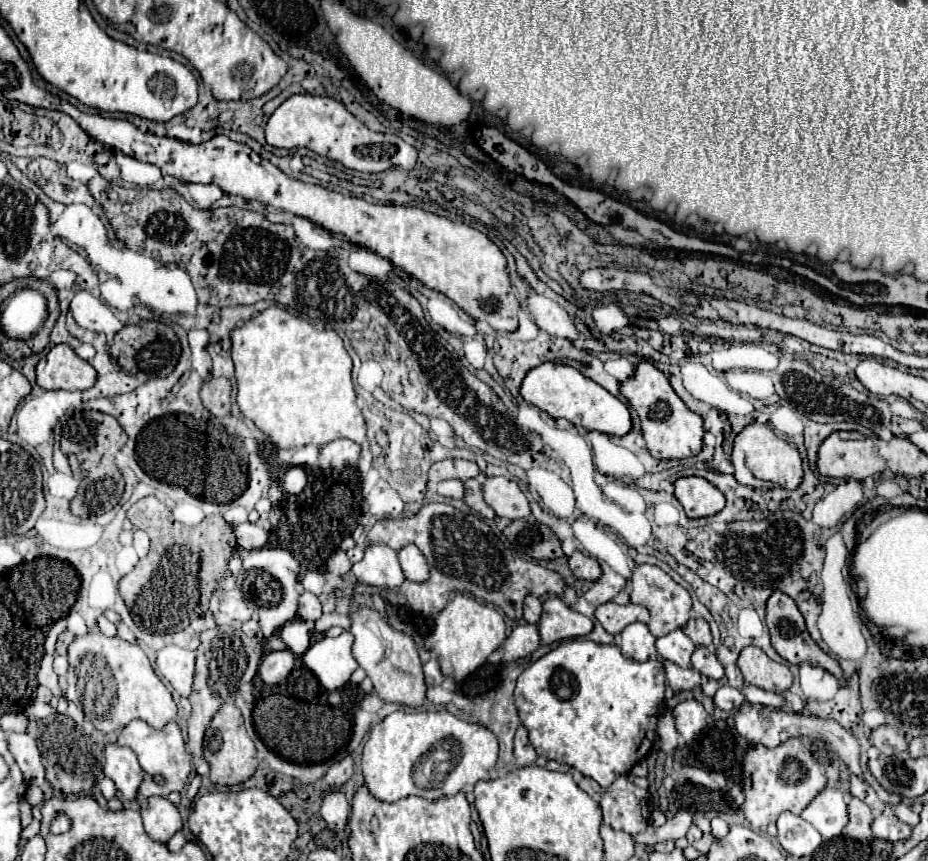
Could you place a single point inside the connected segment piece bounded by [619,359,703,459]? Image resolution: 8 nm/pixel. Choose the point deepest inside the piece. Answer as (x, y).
(671, 430)

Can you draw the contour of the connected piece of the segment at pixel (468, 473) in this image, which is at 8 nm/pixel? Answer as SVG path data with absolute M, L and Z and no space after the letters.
M445 459L439 463L433 463L429 469L429 481L439 483L445 479L471 479L477 477L481 471L477 467L477 463L473 461L465 461L465 459Z

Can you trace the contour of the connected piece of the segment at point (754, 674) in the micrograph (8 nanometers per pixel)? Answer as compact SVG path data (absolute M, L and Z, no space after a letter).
M745 647L737 663L745 681L759 689L785 693L793 683L793 673L789 667L769 659L759 647Z

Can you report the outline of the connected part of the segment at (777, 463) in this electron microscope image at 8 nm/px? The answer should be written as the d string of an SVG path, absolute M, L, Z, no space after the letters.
M751 423L735 437L731 451L731 465L735 469L733 473L735 479L743 485L747 485L747 477L755 477L761 481L781 485L785 489L797 489L803 479L799 451L793 445L789 445L785 439L777 437L773 429L763 423Z

